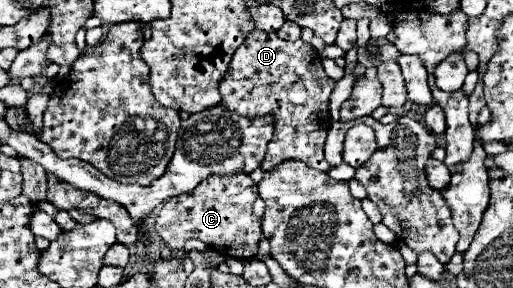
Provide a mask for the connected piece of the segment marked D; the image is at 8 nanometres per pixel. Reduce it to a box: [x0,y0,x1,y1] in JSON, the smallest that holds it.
[220,29,336,173]

